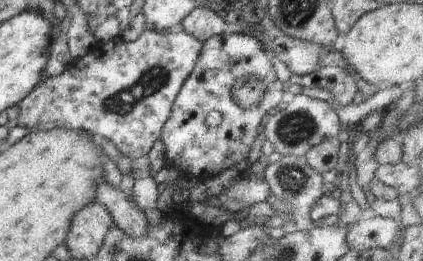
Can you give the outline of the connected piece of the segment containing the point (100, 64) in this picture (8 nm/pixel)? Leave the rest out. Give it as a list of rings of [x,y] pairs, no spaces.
[[[145,29],[135,41],[130,41],[128,43],[122,38],[122,35],[111,39],[111,41],[107,41],[107,43],[99,42],[94,50],[91,49],[87,55],[81,57],[78,61],[72,60],[71,64],[67,66],[67,69],[65,69],[61,75],[57,75],[57,77],[47,76],[45,83],[40,81],[33,91],[17,105],[17,111],[19,111],[19,115],[17,115],[17,125],[20,126],[21,130],[26,127],[27,129],[30,129],[31,132],[47,131],[57,128],[69,129],[71,131],[91,131],[91,133],[99,135],[102,139],[105,138],[112,141],[115,148],[123,153],[123,155],[131,158],[131,160],[146,156],[149,154],[149,151],[151,151],[151,147],[153,147],[155,141],[161,138],[163,127],[169,120],[174,100],[177,98],[179,91],[181,91],[183,83],[185,83],[187,77],[191,75],[191,71],[195,68],[202,47],[203,42],[199,41],[199,39],[195,39],[191,33],[187,33],[187,31],[184,30],[179,31],[178,33],[158,33],[151,31],[151,29]]]

